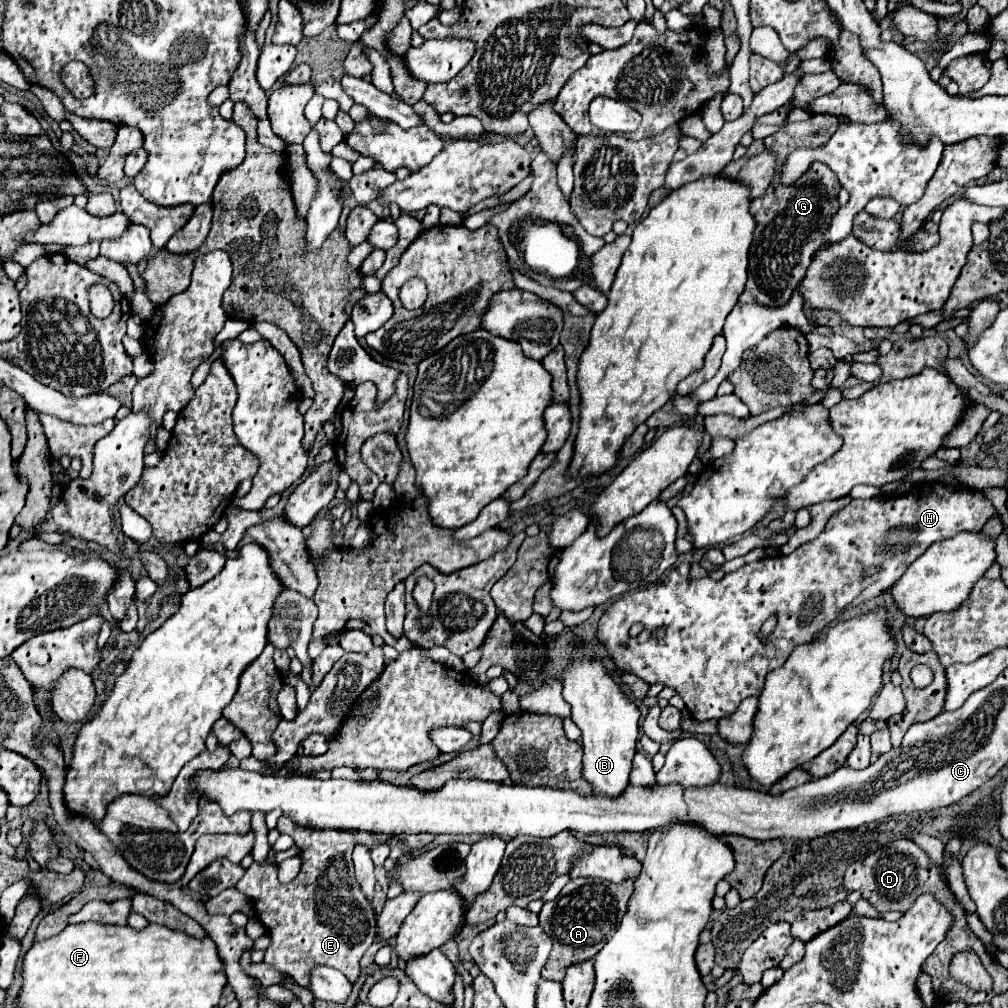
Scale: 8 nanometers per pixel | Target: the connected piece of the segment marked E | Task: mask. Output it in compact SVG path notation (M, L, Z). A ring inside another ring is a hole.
M286 816L278 820L276 826L282 834L288 834L294 838L294 842L302 848L302 870L290 884L278 882L276 868L266 864L252 864L246 874L238 880L236 888L246 894L250 900L254 900L254 908L258 912L260 922L266 926L270 936L270 946L266 950L264 962L286 970L300 986L310 988L310 970L314 966L330 966L340 970L352 984L360 978L360 958L366 952L366 948L374 942L376 934L376 916L370 906L370 902L360 892L360 886L354 876L354 864L352 864L352 850L354 850L354 834L340 832L340 830L320 830L312 826L300 826Z

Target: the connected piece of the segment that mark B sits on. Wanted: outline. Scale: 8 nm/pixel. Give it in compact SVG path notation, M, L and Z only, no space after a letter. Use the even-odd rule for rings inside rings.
M576 652L562 674L562 696L570 704L572 722L582 730L584 778L592 784L594 794L620 796L628 786L632 758L638 740L638 706L620 690L606 672L604 664L590 652Z

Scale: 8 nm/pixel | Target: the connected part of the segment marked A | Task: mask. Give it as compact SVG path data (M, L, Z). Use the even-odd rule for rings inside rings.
M576 878L570 880L554 900L546 902L538 916L540 928L552 940L552 952L548 964L542 968L542 978L562 982L568 966L594 958L596 952L600 952L600 948L614 936L618 928L618 912L622 918L632 890L632 880L624 880L624 884L612 884L596 878Z

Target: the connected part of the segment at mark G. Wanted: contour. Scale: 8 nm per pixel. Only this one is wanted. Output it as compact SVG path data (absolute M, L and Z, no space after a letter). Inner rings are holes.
M816 162L794 186L782 186L778 178L774 178L764 196L752 200L750 212L756 220L756 228L748 252L748 282L740 302L760 302L768 306L788 302L840 206L838 192L840 182L836 174L826 164Z

